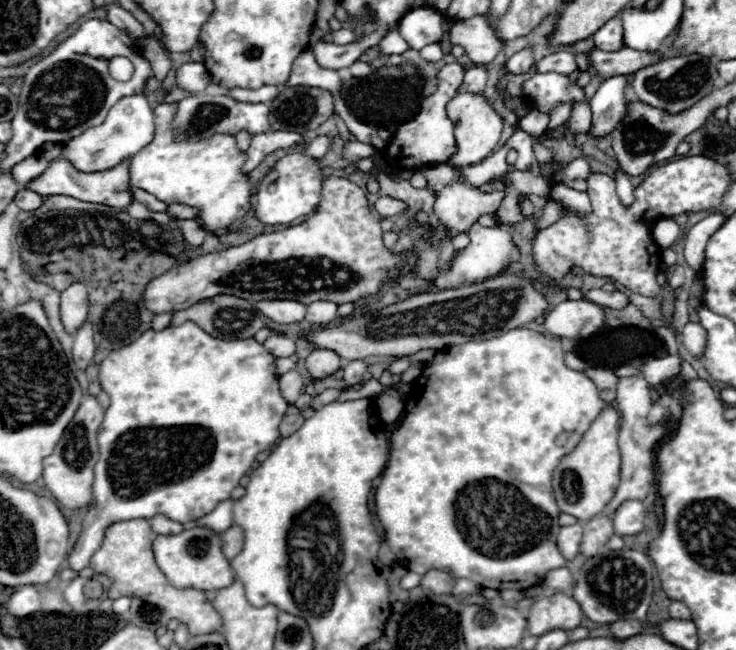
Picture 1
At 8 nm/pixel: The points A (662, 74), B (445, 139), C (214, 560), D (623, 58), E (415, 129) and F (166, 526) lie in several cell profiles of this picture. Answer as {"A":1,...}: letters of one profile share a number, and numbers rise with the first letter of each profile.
{"A":1,"B":2,"C":3,"D":4,"E":2,"F":5}

